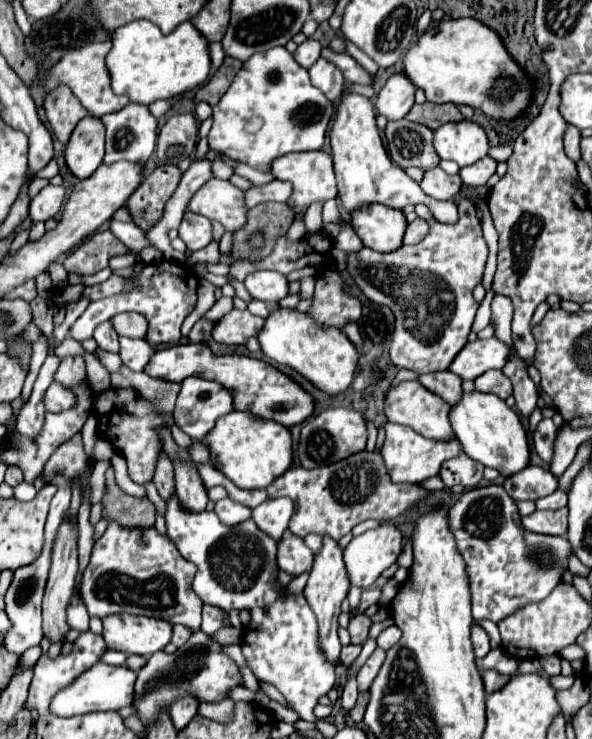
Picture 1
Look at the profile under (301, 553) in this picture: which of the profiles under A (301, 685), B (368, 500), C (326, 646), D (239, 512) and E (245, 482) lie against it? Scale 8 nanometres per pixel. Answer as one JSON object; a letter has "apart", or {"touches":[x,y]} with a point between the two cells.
{"A":{"touches":[276,556]},"B":{"touches":[294,533]},"C":{"touches":[313,563]},"D":"apart","E":"apart"}

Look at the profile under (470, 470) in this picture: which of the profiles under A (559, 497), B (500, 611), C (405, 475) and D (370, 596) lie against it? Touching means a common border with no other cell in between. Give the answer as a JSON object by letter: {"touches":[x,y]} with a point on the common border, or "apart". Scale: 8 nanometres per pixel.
{"A":"apart","B":{"touches":[470,489]},"C":{"touches":[447,460]},"D":"apart"}

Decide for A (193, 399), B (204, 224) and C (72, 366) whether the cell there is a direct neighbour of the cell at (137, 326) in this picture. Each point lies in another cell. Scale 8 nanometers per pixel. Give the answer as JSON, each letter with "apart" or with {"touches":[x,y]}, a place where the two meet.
{"A":"apart","B":"apart","C":"apart"}

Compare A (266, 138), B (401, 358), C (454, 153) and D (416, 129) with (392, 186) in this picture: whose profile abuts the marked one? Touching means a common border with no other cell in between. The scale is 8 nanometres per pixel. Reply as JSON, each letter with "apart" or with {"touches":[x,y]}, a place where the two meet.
{"A":{"touches":[333,114]},"B":{"touches":[435,218]},"C":"apart","D":{"touches":[392,159]}}

